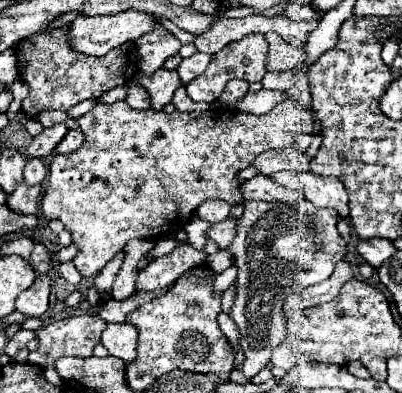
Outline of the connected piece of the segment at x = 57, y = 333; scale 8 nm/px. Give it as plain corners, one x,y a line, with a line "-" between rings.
91,312
81,314
81,316
73,316
73,318
65,318
65,320
57,320
57,322
51,322
51,324
45,324
37,332
39,348
35,352
29,352
29,362
45,368
45,366
53,366
55,360
61,358
61,356
89,358
89,356
93,356
93,348
99,344
105,326
107,326
107,322
101,320
99,314
91,314

